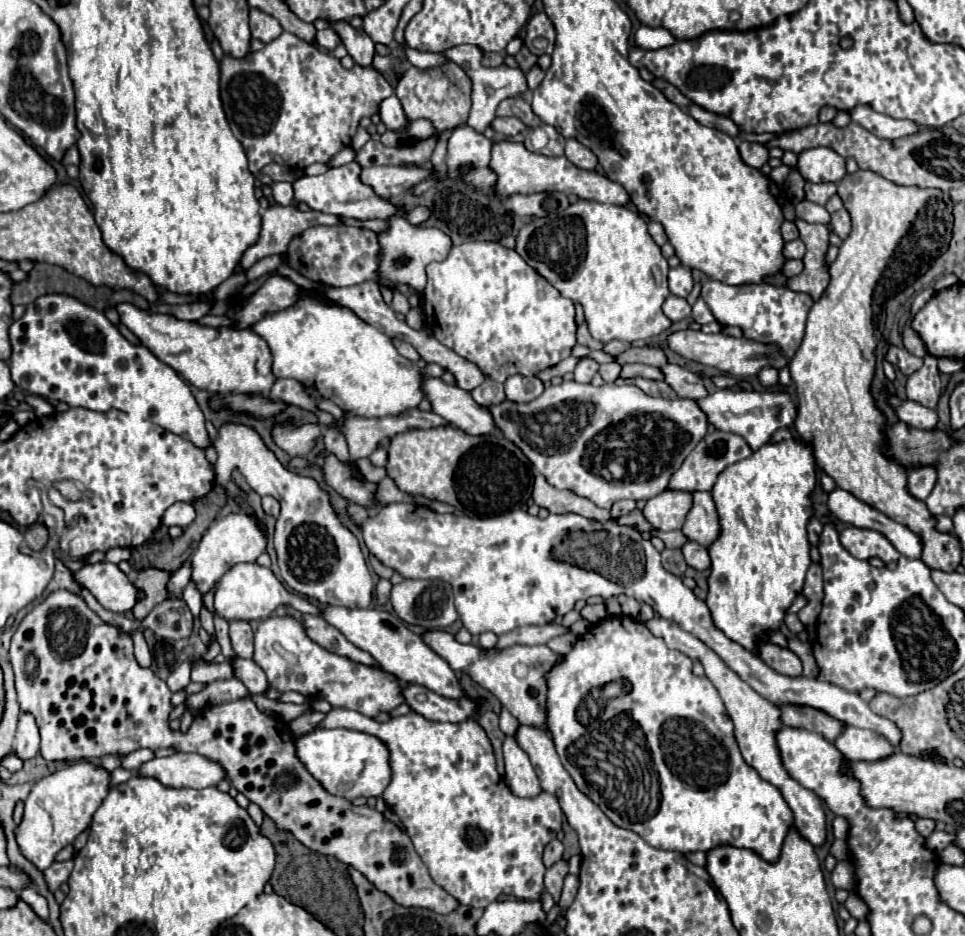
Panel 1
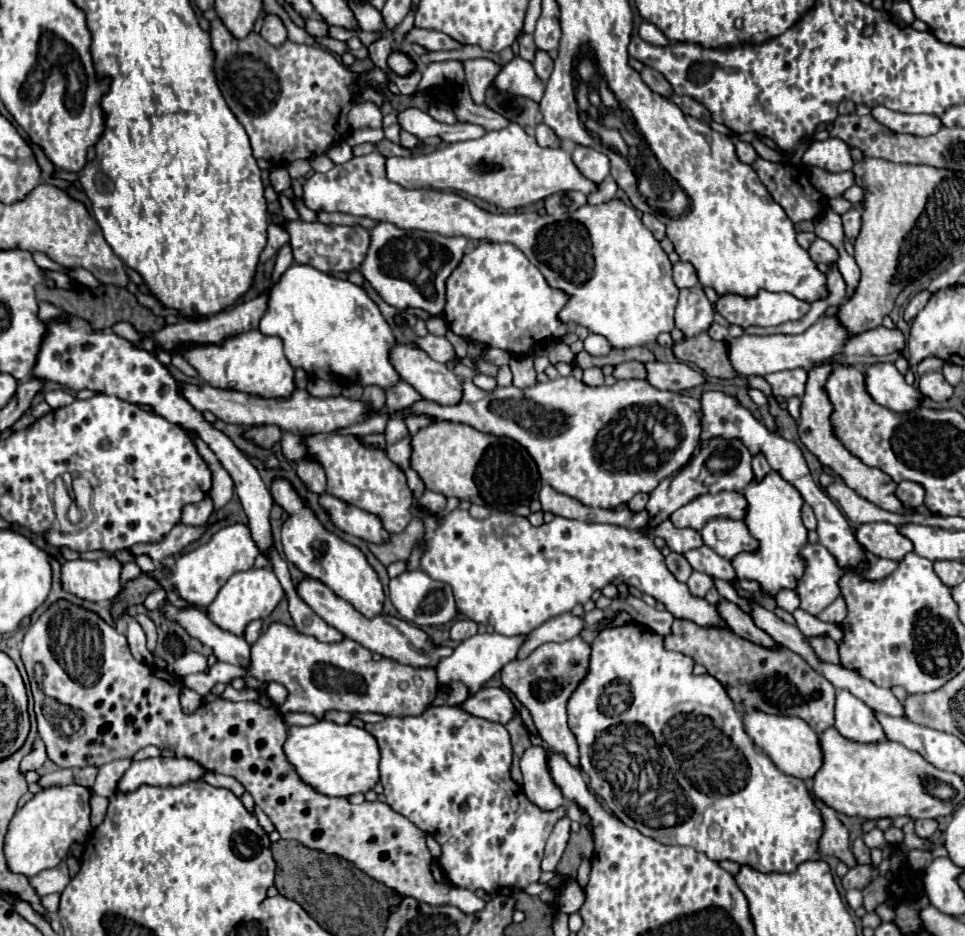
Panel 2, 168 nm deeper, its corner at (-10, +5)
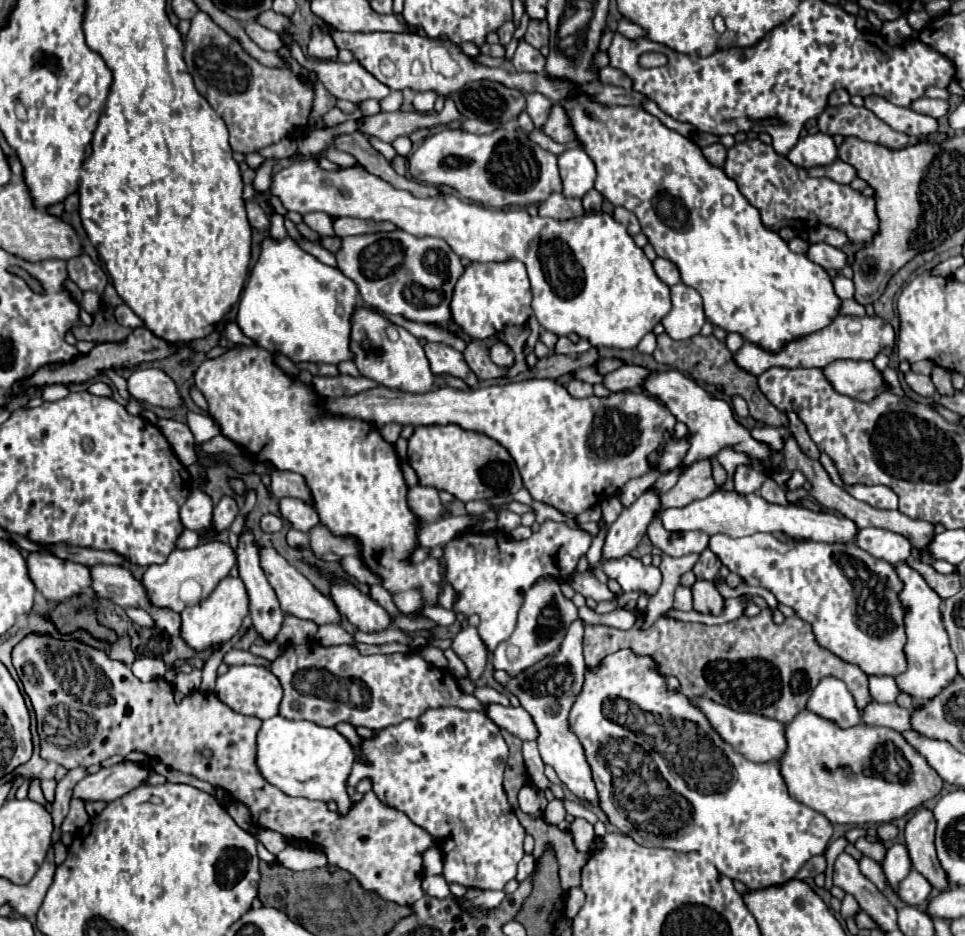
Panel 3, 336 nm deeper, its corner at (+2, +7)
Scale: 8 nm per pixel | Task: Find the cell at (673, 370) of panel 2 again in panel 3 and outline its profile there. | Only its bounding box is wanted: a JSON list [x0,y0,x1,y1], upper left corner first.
[603,364,651,392]

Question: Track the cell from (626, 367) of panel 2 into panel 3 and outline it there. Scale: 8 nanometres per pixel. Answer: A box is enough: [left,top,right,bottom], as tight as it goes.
[575,366,603,384]

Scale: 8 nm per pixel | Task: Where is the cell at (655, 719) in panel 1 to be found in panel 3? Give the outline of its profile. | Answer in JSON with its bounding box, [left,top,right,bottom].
[569,648,833,888]

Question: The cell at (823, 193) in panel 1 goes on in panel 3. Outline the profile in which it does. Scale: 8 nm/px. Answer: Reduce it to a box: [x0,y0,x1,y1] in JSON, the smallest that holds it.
[807,160,857,184]

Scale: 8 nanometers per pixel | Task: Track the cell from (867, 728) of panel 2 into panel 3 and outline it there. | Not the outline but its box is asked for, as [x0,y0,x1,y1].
[807,678,861,728]

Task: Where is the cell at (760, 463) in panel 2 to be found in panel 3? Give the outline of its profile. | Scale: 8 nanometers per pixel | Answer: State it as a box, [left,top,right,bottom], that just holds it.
[735,464,765,494]

